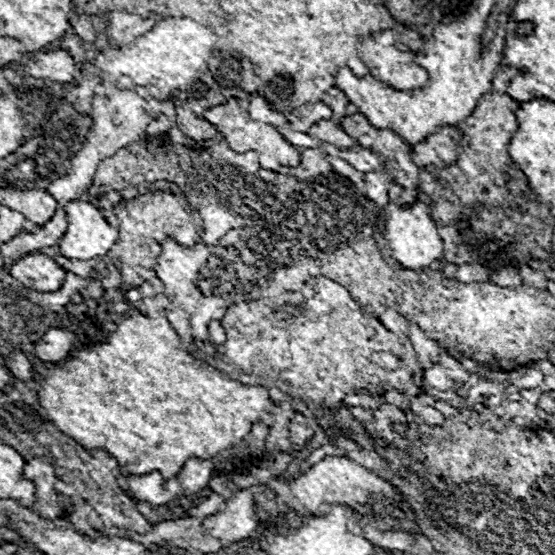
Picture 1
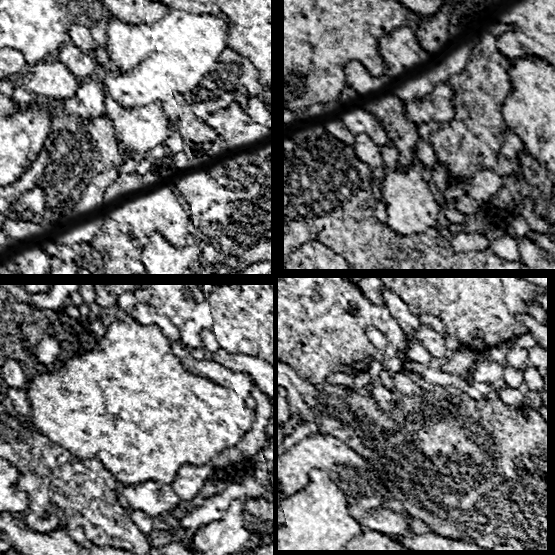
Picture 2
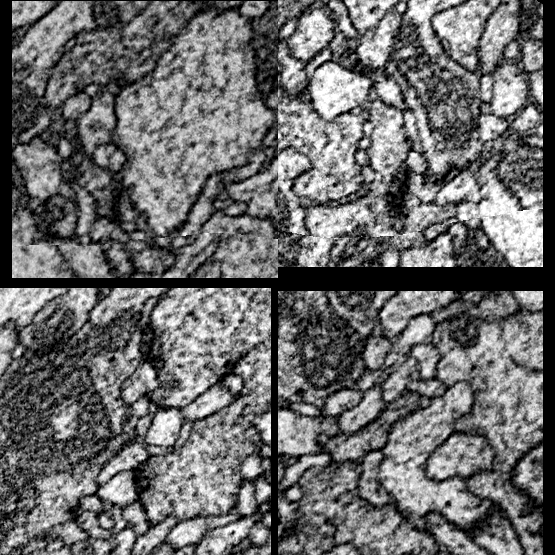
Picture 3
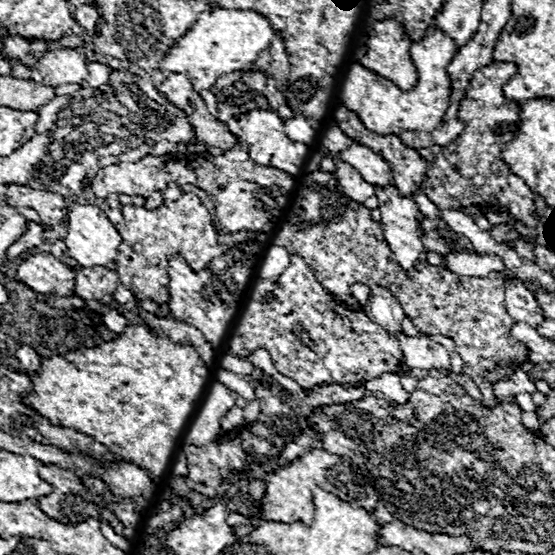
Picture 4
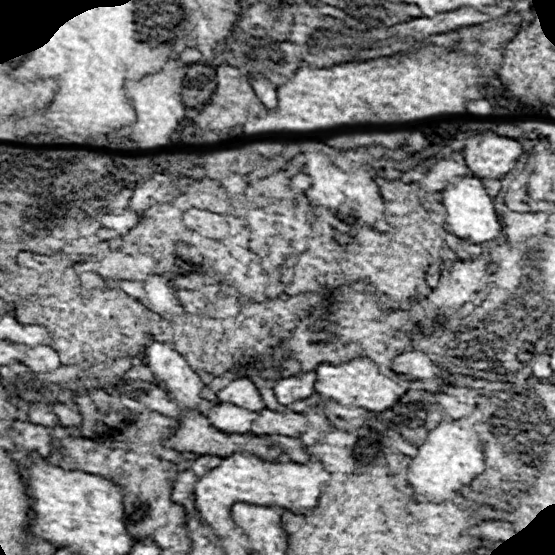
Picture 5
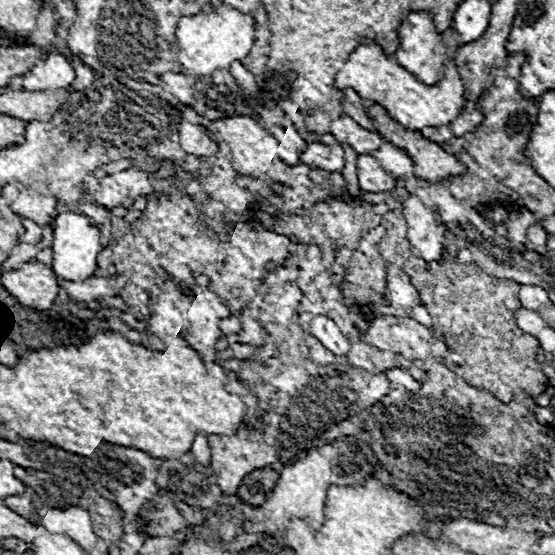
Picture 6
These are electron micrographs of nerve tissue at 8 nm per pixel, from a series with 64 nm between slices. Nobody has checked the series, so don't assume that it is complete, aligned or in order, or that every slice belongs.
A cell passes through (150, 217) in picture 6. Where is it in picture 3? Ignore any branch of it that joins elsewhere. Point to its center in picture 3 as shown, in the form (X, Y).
(331, 146)

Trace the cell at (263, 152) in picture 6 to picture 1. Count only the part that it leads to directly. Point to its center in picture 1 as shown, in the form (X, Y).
(238, 129)

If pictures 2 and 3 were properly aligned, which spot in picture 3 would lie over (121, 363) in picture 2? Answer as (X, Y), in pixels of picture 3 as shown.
(234, 116)

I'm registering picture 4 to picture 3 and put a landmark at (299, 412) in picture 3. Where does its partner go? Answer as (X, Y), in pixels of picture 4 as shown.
(378, 223)

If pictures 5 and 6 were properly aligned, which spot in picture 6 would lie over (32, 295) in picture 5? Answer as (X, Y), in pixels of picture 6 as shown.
(515, 358)

